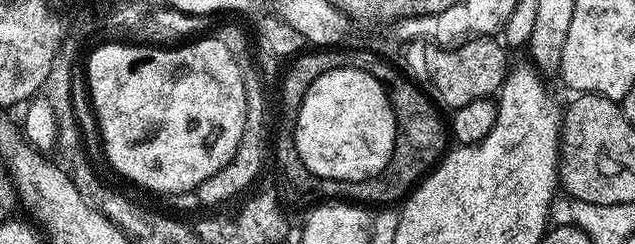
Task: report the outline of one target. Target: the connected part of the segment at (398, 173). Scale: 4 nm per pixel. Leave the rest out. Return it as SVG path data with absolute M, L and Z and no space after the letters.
M370 49L366 55L349 55L349 53L330 55L330 59L318 59L318 63L358 63L358 69L364 73L372 73L372 77L376 77L376 81L382 83L382 86L386 88L386 94L390 96L390 104L396 121L394 152L391 153L388 165L380 174L353 181L321 179L318 187L322 187L322 191L330 191L330 187L338 187L338 191L348 192L347 200L359 205L371 205L370 203L394 205L394 202L397 204L405 200L406 196L434 170L447 150L448 127L444 119L438 116L439 108L421 86L414 82L413 78L407 77L401 70L398 72L392 64L385 63L378 56L377 50Z

